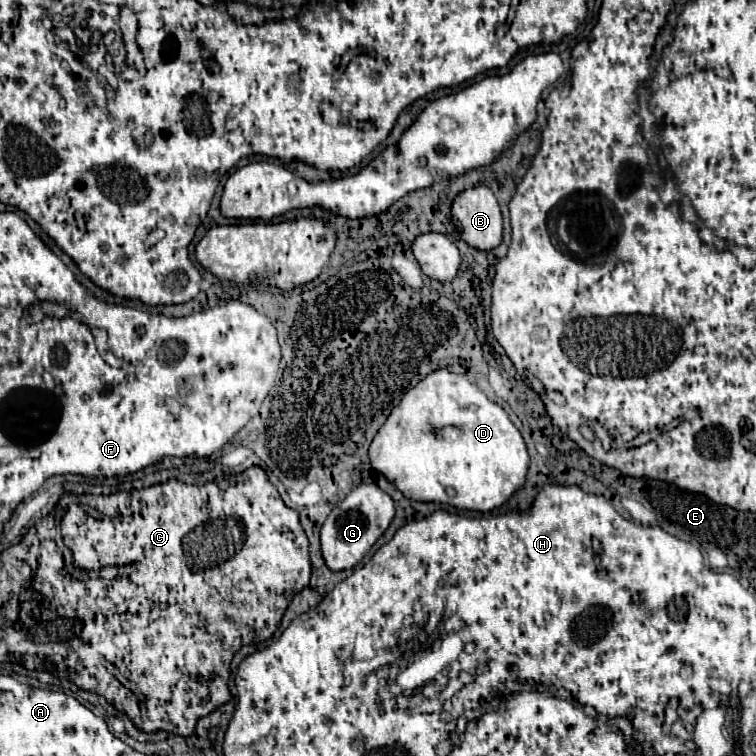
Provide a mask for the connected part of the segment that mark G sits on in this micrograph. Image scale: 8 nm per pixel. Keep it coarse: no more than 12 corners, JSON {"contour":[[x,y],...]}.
{"contour":[[361,484],[321,526],[337,572],[357,566],[387,530],[395,506]]}

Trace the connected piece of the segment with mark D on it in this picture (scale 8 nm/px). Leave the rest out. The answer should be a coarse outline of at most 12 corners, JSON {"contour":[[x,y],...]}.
{"contour":[[433,372],[375,434],[409,500],[489,512],[525,440],[465,376]]}

